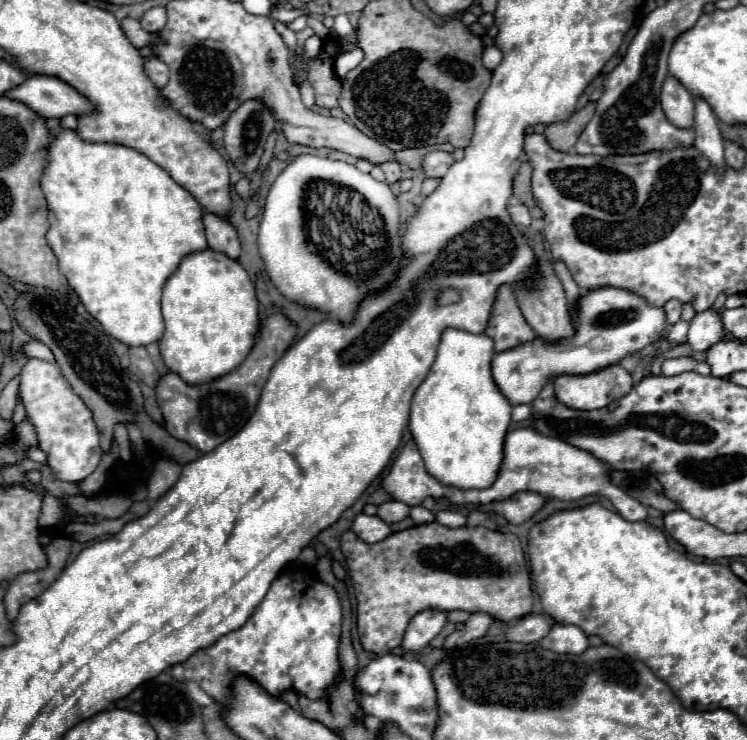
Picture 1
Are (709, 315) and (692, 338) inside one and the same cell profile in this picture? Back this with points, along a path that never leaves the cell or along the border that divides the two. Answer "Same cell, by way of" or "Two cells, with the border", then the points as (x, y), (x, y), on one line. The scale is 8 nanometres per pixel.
Same cell, by way of (697, 324)

